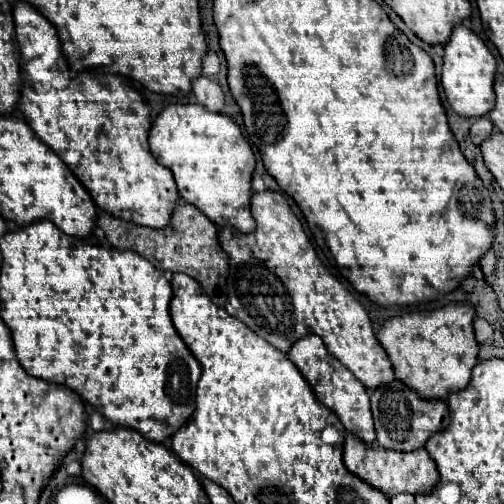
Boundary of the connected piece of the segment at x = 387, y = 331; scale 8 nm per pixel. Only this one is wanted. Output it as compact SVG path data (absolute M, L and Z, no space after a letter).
M450 303L434 311L416 311L416 313L404 313L404 315L392 317L384 321L376 337L394 365L396 379L400 379L410 389L416 389L420 397L444 397L446 399L448 393L456 389L464 389L464 385L468 385L472 365L478 361L478 343L474 339L472 319L474 319L474 307L470 303Z

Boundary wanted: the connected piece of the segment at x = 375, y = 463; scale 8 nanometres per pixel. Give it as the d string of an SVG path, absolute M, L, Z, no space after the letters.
M356 433L346 435L344 465L348 467L348 471L356 473L370 485L380 487L388 497L394 497L396 493L404 493L404 491L412 493L412 495L426 493L440 481L436 463L424 447L410 451L410 453L402 453L402 451L394 451L394 449L384 449L376 443L364 443L360 437L356 437Z

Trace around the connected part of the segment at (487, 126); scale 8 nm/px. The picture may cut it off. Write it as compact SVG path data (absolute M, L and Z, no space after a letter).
M486 115L478 117L478 119L474 119L474 123L470 127L470 139L474 145L480 145L492 131L494 131L494 125L490 123L490 119Z

